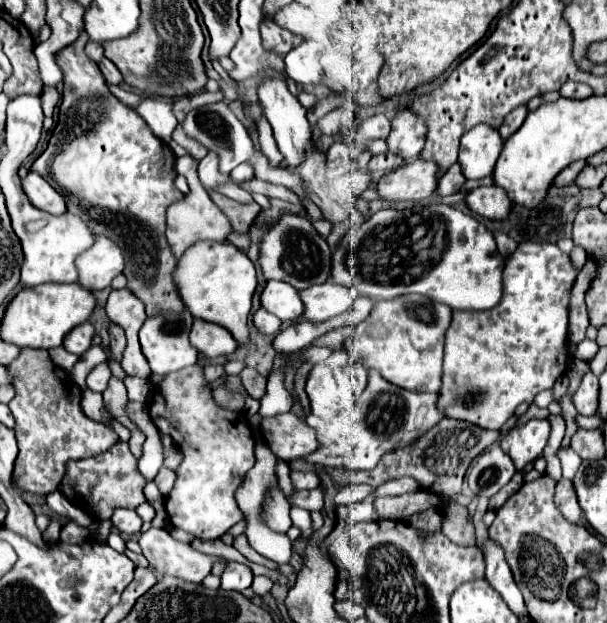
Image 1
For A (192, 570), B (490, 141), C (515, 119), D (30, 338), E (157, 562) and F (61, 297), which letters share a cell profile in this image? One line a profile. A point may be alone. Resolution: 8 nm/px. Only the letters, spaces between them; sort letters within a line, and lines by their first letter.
A E
B
C
D F

